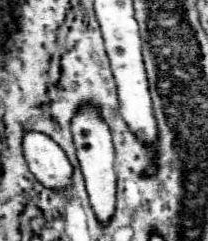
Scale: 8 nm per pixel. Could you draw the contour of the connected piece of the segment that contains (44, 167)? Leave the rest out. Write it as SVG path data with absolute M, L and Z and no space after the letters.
M23 132L23 156L31 174L47 188L69 188L71 184L71 164L65 152L41 132Z

